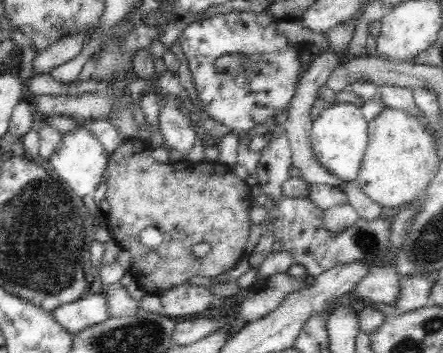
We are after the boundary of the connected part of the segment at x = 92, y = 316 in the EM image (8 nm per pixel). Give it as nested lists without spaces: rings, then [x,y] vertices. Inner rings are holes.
[[[100,292],[84,294],[76,302],[63,304],[51,313],[70,334],[76,334],[78,330],[104,322],[110,317],[106,297]]]

